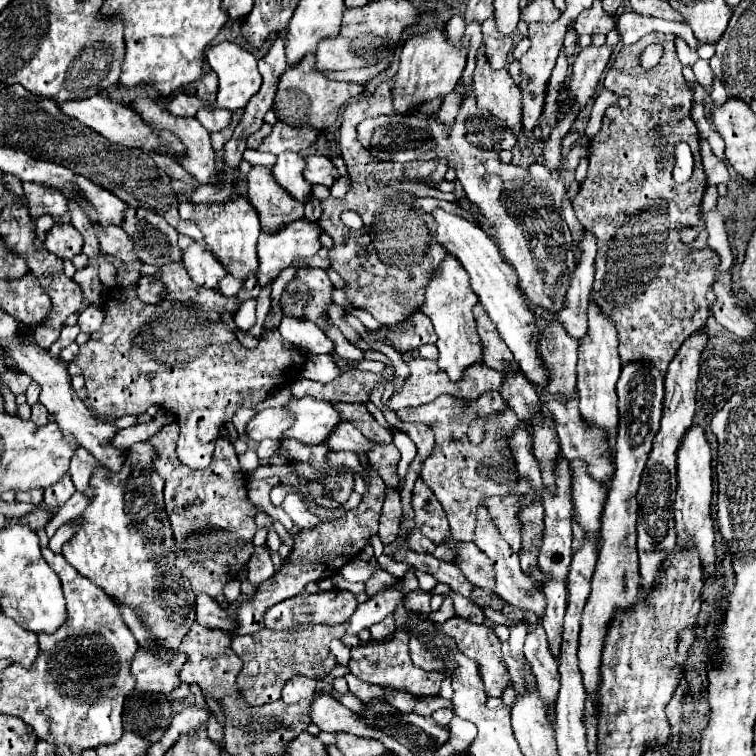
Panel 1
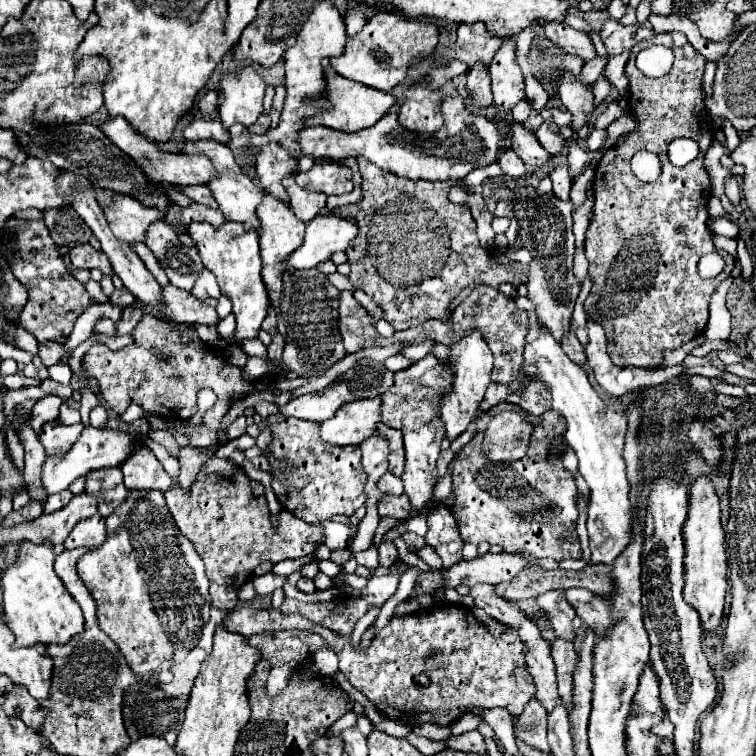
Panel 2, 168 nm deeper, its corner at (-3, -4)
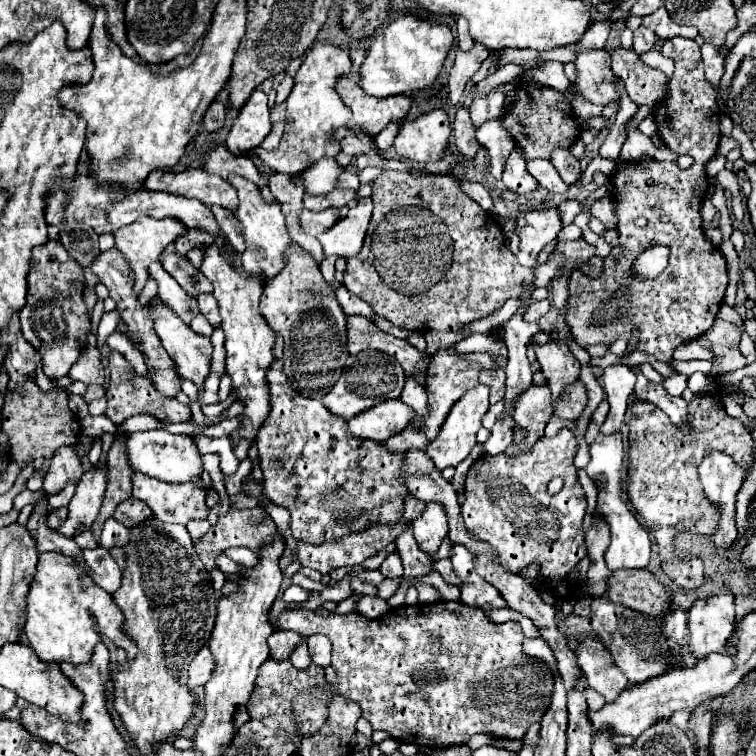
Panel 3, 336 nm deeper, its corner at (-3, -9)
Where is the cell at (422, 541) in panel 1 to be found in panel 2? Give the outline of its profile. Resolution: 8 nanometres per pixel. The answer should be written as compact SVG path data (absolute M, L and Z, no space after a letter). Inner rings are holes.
M428 545L428 547L424 547L424 549L420 549L418 551L418 557L422 559L422 561L426 561L430 567L434 567L434 569L442 569L442 565L440 565L440 555Z

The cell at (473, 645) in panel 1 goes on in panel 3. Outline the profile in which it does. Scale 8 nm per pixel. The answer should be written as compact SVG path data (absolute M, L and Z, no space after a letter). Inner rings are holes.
M440 600L440 602L434 602L434 604L398 606L394 610L388 610L388 614L382 616L382 618L378 618L378 620L368 620L368 618L356 614L356 612L344 614L344 616L336 616L336 614L316 616L314 612L300 608L300 610L286 610L282 614L278 614L276 616L276 624L278 624L278 630L294 630L294 632L304 634L304 636L306 634L326 634L334 647L332 650L331 666L336 670L340 684L332 686L328 690L328 694L322 692L322 690L314 690L308 696L296 696L294 698L296 722L300 726L302 734L312 734L312 732L316 732L324 724L324 720L328 718L326 704L328 704L328 700L330 700L332 694L340 694L344 698L352 698L362 708L362 716L372 724L374 730L386 730L386 732L390 732L400 742L414 742L418 746L428 746L428 748L446 748L446 746L454 746L454 744L464 744L472 734L478 734L478 732L500 736L500 738L512 738L512 740L514 738L522 738L526 734L526 730L530 728L530 724L538 722L544 716L544 708L548 708L548 696L552 692L552 674L548 674L548 666L544 666L544 662L536 660L536 658L528 658L522 652L524 632L520 628L520 624L516 624L516 622L504 622L504 624L490 622L484 610L476 610L474 606L464 606L462 602Z

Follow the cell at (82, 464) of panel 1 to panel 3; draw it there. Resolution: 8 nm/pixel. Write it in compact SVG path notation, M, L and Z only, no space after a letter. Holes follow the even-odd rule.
M130 496L118 504L118 508L114 512L114 520L122 522L128 528L128 526L134 526L136 522L142 522L144 518L148 518L148 514L152 514L152 510L148 510L148 504Z

